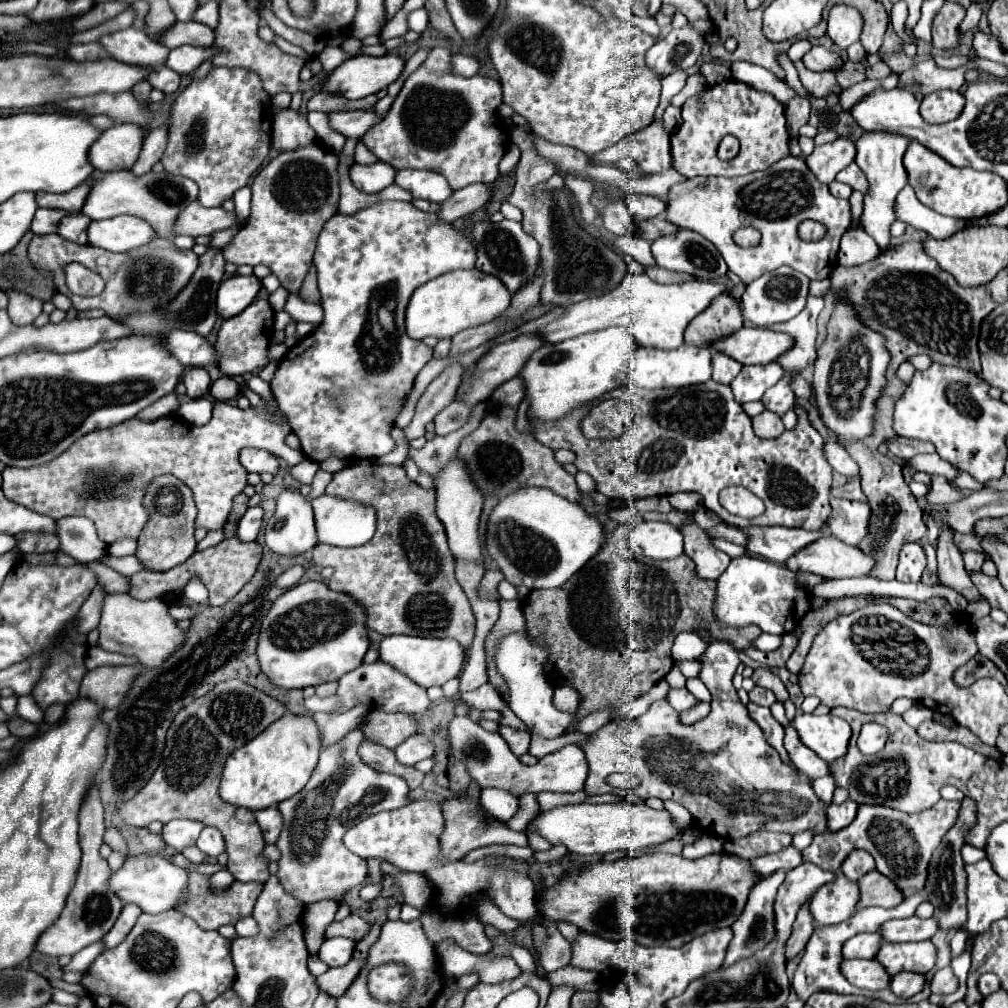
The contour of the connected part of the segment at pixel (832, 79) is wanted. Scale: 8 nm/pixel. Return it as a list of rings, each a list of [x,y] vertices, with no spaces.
[[[796,63],[798,75],[802,85],[814,95],[814,97],[828,97],[828,95],[840,95],[842,87],[836,83],[836,75],[832,73],[812,73],[802,63]]]

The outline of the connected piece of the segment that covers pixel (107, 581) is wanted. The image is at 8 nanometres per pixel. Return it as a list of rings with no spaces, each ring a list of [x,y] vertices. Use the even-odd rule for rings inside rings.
[[[92,561],[86,567],[92,567],[94,575],[98,577],[98,585],[102,585],[108,593],[128,593],[128,579],[124,575],[98,561]]]

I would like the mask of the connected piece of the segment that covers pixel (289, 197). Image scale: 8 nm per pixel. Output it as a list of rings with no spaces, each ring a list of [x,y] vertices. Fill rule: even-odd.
[[[318,145],[280,153],[254,177],[252,213],[232,241],[220,249],[222,257],[234,265],[266,265],[288,293],[298,293],[312,265],[318,235],[324,223],[336,215],[338,199],[336,155]]]

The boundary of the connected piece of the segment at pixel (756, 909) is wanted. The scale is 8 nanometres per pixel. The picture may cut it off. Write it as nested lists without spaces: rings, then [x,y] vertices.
[[[776,871],[774,875],[770,877],[764,877],[750,893],[750,899],[744,907],[744,915],[740,915],[740,919],[732,925],[732,931],[734,931],[734,937],[728,945],[728,951],[726,951],[726,959],[722,963],[722,967],[730,967],[734,965],[736,961],[740,959],[748,959],[752,957],[758,949],[764,949],[766,943],[770,943],[774,937],[776,937],[776,923],[774,923],[774,899],[776,899],[776,891],[780,887],[780,883],[784,881],[784,875],[786,871]]]

